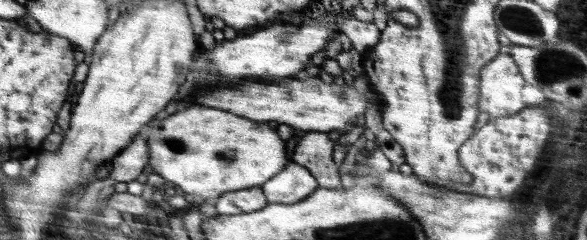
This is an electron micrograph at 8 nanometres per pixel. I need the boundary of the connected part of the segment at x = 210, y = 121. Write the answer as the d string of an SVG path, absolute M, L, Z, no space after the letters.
M198 105L154 123L148 135L148 148L148 164L154 173L161 175L167 184L182 187L183 194L200 195L198 199L202 201L215 200L240 187L262 186L290 163L286 141L270 125Z

